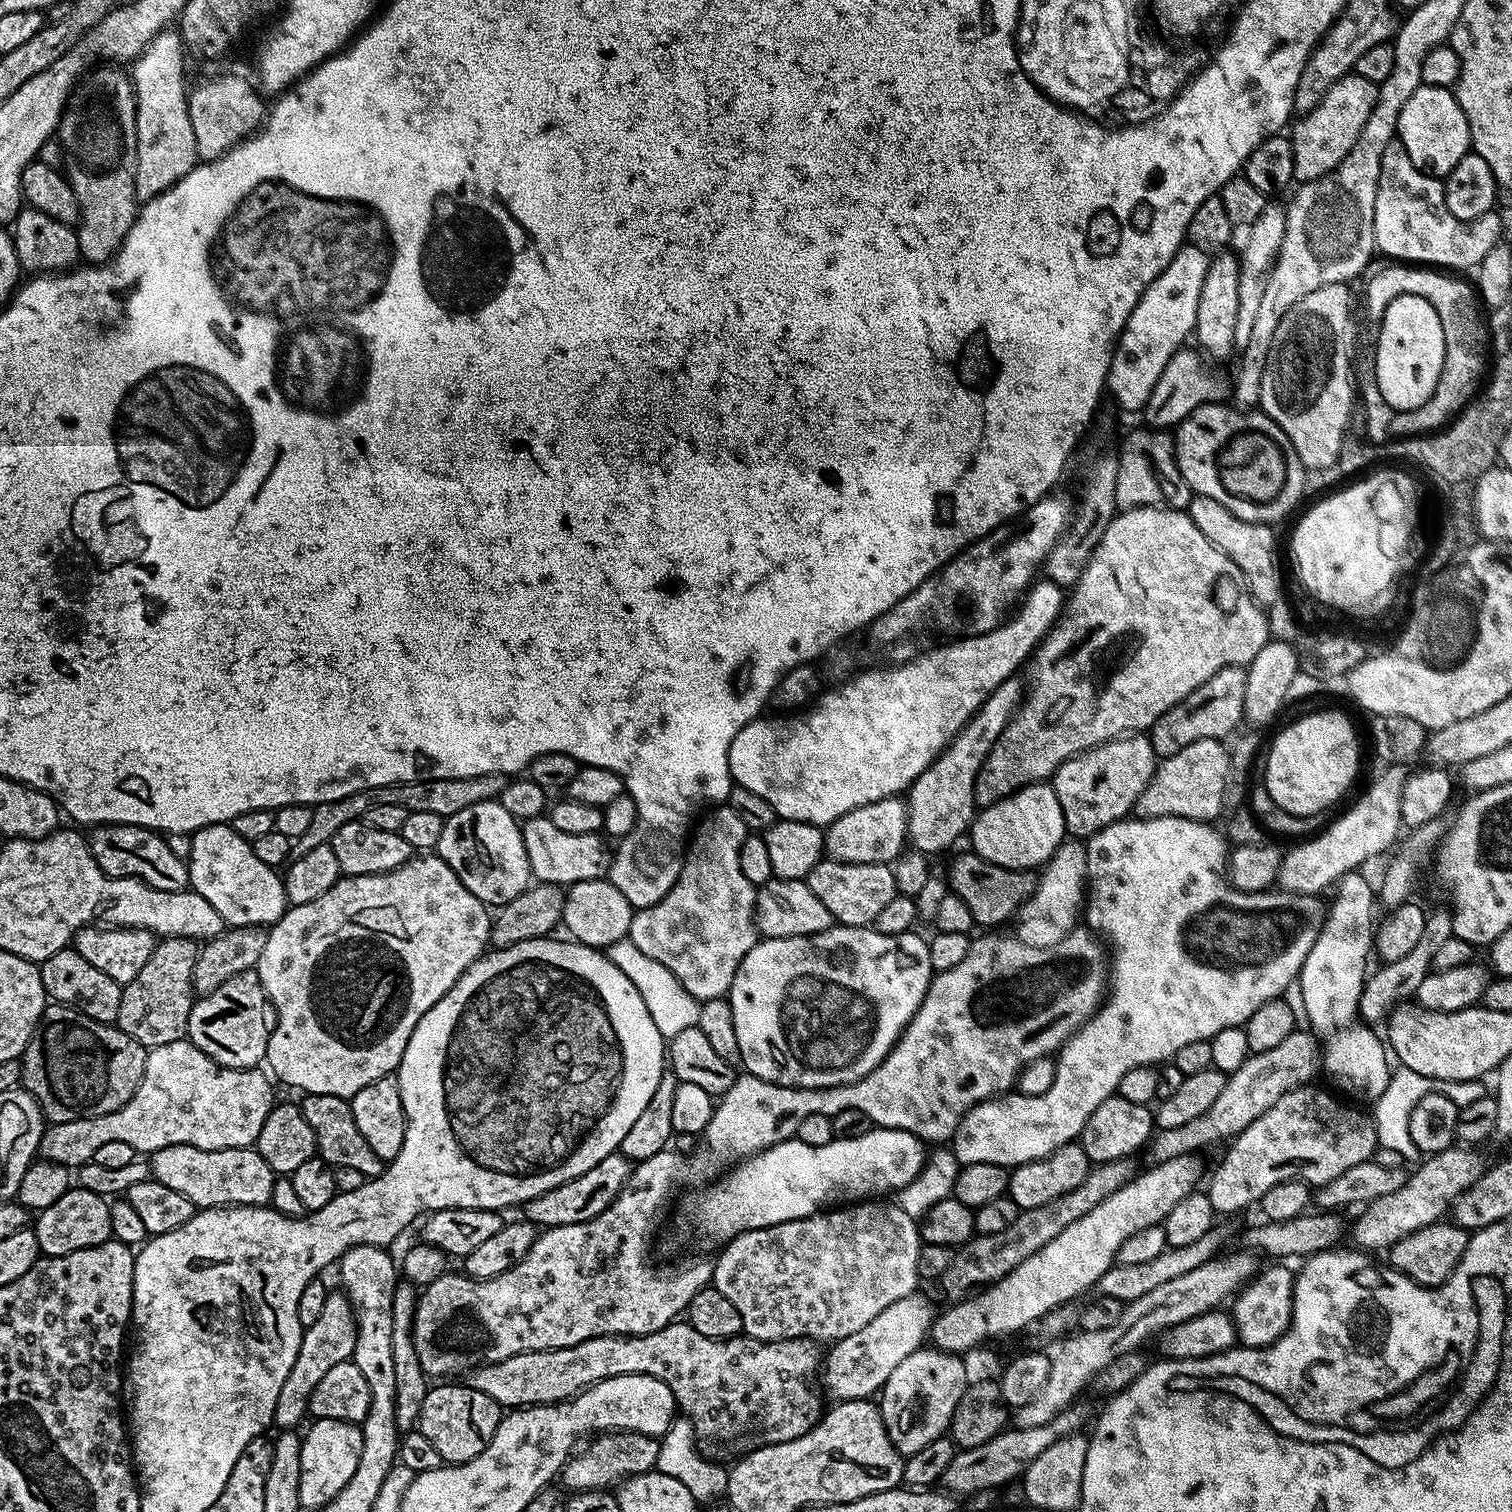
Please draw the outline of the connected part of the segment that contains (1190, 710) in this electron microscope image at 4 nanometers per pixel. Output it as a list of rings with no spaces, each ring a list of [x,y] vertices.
[[[1235,664],[1226,666],[1214,674],[1198,690],[1191,692],[1182,702],[1178,702],[1158,722],[1154,722],[1150,729],[1152,748],[1157,757],[1163,758],[1170,754],[1178,754],[1190,742],[1199,740],[1223,741],[1244,720],[1244,703],[1246,702],[1246,674],[1247,667]]]

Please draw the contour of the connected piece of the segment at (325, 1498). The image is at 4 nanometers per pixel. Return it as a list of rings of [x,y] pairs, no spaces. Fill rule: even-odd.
[[[318,1419],[311,1423],[307,1425],[308,1433],[305,1431],[302,1436],[302,1482],[298,1498],[301,1509],[322,1510],[354,1478],[354,1470],[358,1470],[360,1455],[364,1453],[364,1435],[360,1433],[360,1424]]]

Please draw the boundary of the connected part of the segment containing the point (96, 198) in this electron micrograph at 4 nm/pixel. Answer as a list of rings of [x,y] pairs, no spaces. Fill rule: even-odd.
[[[100,66],[77,85],[60,117],[58,141],[64,150],[62,170],[80,208],[77,225],[81,259],[89,265],[115,257],[138,211],[134,178],[137,174],[135,89],[116,66]]]

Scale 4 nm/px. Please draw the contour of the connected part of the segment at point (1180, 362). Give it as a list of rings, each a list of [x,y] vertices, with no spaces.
[[[1188,346],[1181,348],[1179,352],[1173,354],[1170,362],[1166,362],[1166,370],[1162,370],[1162,378],[1158,378],[1150,398],[1144,403],[1143,423],[1153,430],[1175,429],[1198,406],[1223,401],[1229,395],[1229,385],[1223,384],[1207,368],[1209,365],[1199,351],[1191,352],[1190,348]]]

